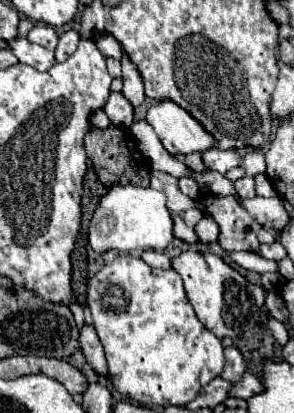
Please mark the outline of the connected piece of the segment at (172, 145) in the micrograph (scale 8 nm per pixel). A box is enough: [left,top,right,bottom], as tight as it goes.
[146,101,214,155]

